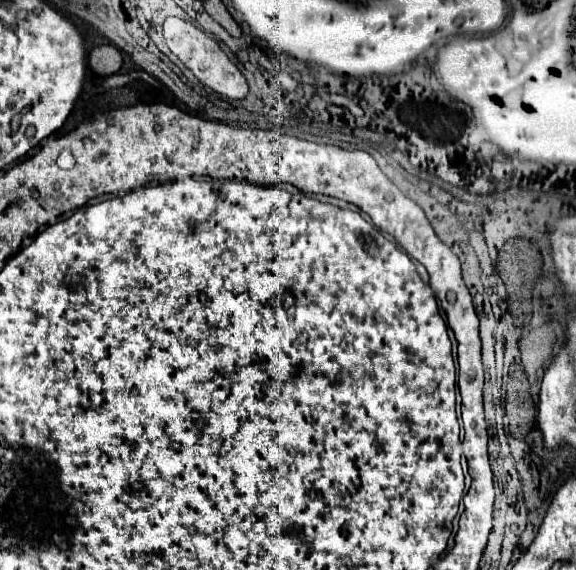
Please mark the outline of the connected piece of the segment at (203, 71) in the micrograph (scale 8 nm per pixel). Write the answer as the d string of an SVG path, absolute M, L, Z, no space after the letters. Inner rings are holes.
M167 18L165 24L163 24L163 36L165 36L165 42L169 46L169 50L205 84L209 86L211 90L227 96L227 98L235 98L235 100L241 100L247 96L247 80L245 76L239 72L239 68L227 58L227 54L221 50L221 46L209 36L205 34L201 28L197 28L195 24L187 22L187 20L181 20L181 18Z

